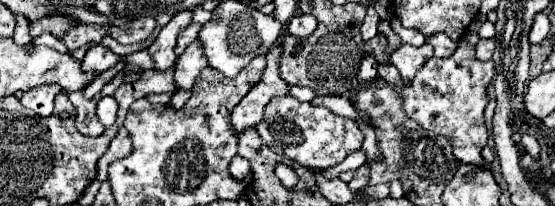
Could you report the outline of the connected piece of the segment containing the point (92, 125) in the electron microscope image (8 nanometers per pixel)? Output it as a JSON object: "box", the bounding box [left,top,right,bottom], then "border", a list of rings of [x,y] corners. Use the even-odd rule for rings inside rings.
{"box":[70,92,104,136],"border":[[[70,92],[70,102],[76,108],[76,128],[84,136],[100,136],[104,132],[104,126],[96,118],[96,104],[94,100],[86,100],[82,92]]]}

